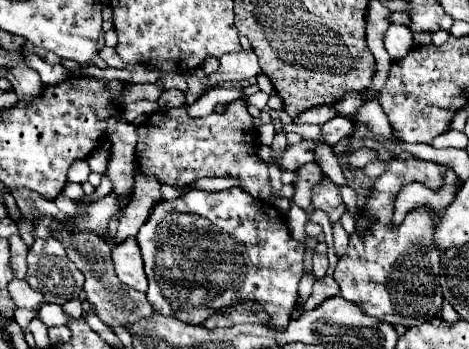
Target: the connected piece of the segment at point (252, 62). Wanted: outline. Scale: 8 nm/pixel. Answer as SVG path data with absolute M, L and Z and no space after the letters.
M252 49L240 51L240 53L228 53L220 57L220 69L210 75L210 85L220 85L226 81L242 83L250 77L256 77L260 73L256 53Z

